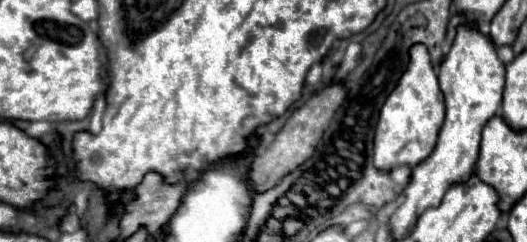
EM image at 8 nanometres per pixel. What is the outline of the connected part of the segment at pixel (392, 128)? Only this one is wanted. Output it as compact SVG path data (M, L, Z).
M418 45L410 51L410 67L404 71L398 87L388 95L376 135L374 135L374 167L378 171L392 171L396 167L414 169L434 151L438 131L444 123L444 95L438 87L438 77L430 63L426 47Z

